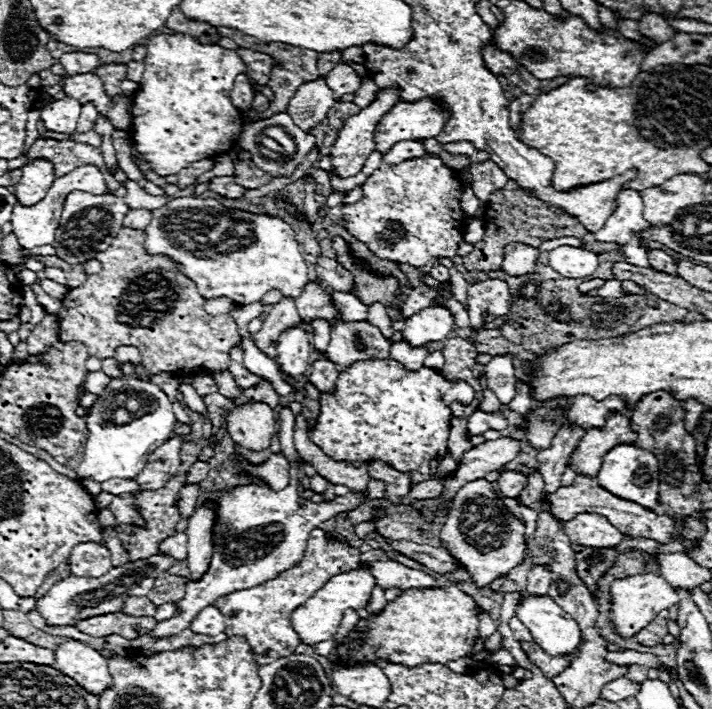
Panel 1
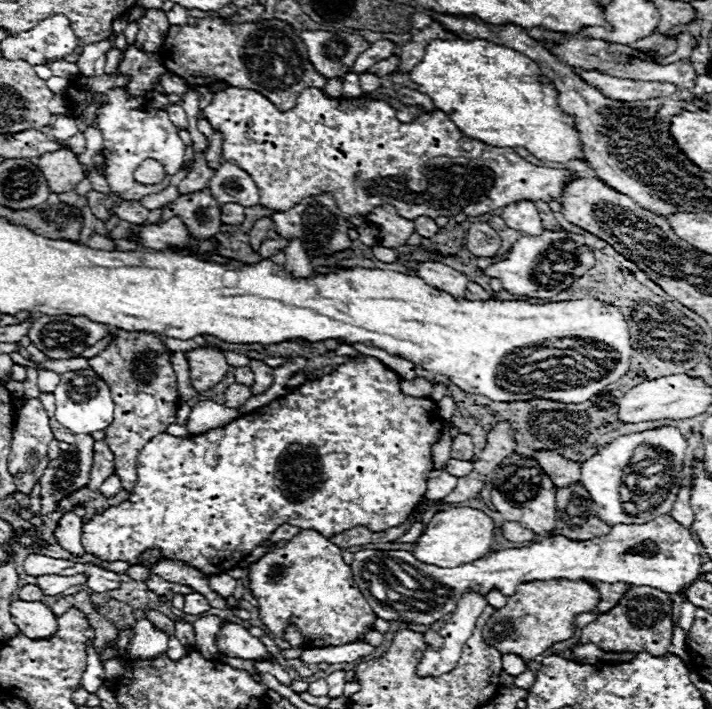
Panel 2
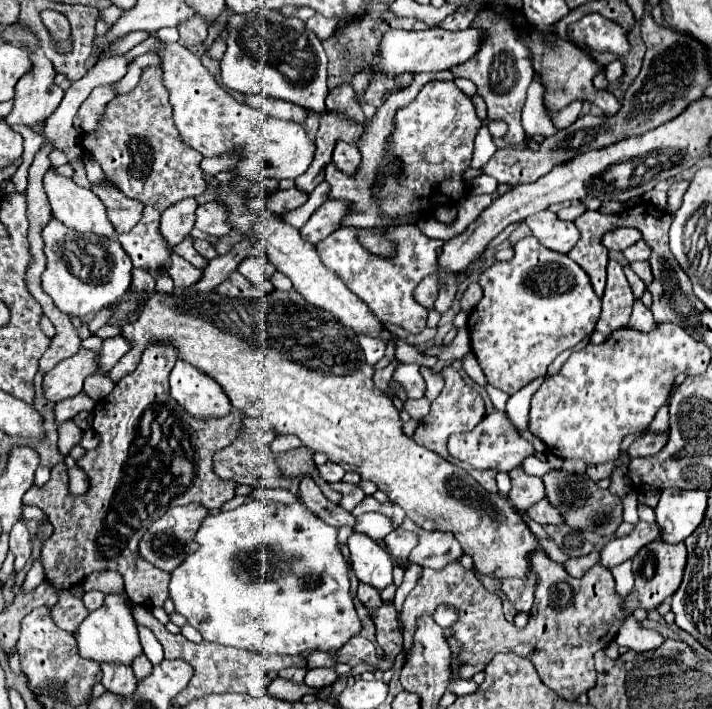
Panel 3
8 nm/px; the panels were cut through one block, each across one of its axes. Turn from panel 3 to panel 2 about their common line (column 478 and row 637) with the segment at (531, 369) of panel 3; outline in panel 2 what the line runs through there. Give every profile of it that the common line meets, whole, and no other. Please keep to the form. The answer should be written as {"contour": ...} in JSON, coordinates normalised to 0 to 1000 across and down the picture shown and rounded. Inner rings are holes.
{"contour":[[[424,748],[410,762],[404,762],[402,770],[371,781],[346,801],[348,801],[348,829],[354,841],[362,846],[365,874],[382,897],[399,900],[404,880],[413,880],[424,891],[430,914],[458,914],[458,911],[511,906],[511,894],[525,886],[528,866],[500,829],[492,798],[483,795],[480,790],[480,776],[466,764],[461,764],[444,748]]]}

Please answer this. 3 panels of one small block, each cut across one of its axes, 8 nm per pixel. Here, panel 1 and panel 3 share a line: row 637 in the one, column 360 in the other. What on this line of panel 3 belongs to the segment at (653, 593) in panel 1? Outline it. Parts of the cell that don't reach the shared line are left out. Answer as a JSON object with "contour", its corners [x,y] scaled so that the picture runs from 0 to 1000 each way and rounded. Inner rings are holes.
{"contour":[[[354,705],[354,708],[346,708],[346,711],[334,714],[331,719],[298,725],[284,736],[284,742],[275,753],[275,762],[278,762],[281,773],[272,781],[267,781],[242,807],[239,843],[247,855],[247,863],[256,866],[264,874],[264,880],[272,883],[284,894],[284,900],[289,906],[343,914],[343,917],[354,917],[354,920],[362,920],[362,922],[421,922],[421,920],[435,920],[435,917],[469,920],[469,917],[480,914],[492,900],[497,900],[508,889],[508,877],[506,877],[506,872],[500,866],[500,858],[494,852],[494,843],[492,843],[489,793],[486,793],[483,781],[478,779],[475,759],[472,759],[472,753],[475,753],[472,745],[458,739],[455,733],[421,733],[421,728],[416,722],[410,725],[410,717],[419,717],[419,714],[404,714],[404,719],[399,722],[396,711],[388,711],[382,705]]]}

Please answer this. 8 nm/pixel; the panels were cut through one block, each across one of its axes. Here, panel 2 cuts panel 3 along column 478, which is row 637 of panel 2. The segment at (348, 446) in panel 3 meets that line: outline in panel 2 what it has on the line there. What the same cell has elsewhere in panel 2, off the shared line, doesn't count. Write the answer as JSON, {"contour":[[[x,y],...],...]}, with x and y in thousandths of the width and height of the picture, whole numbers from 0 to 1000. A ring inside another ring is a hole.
{"contour":[[[770,818],[733,824],[725,829],[722,841],[713,841],[713,852],[688,869],[677,897],[699,920],[725,922],[744,934],[775,908],[803,900],[809,891],[806,872],[820,863],[834,863],[840,849],[843,838],[826,818]]]}

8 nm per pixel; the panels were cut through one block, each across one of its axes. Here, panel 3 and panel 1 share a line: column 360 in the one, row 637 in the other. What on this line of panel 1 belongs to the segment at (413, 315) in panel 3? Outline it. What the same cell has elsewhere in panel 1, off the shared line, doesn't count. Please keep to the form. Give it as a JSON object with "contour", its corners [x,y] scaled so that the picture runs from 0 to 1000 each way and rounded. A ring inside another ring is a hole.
{"contour":[[[447,745],[438,748],[421,795],[371,824],[354,827],[348,832],[334,832],[303,846],[303,858],[309,858],[315,869],[317,880],[315,891],[320,897],[346,900],[357,917],[362,937],[379,937],[382,931],[413,922],[416,911],[421,908],[421,900],[407,877],[410,863],[421,858],[421,852],[427,852],[433,843],[438,843],[447,835],[447,829],[452,829],[466,812],[489,807],[503,795],[506,795],[503,773],[492,773],[489,767],[463,767],[455,759],[455,748]]]}

